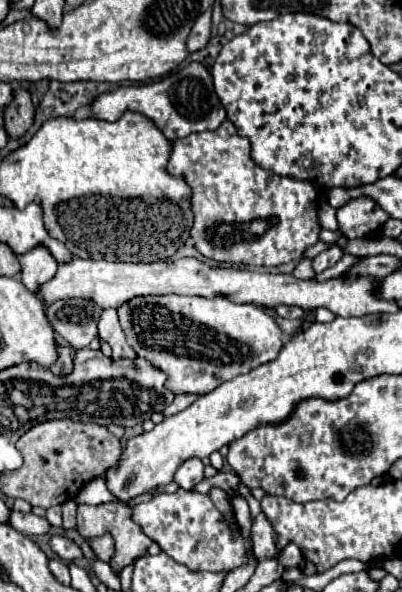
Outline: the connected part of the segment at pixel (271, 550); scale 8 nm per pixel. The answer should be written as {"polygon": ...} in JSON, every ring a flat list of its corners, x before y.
{"polygon":[[245,485,239,487,239,493,247,497,249,507,251,507,251,533,253,533,253,551,257,559,269,559,269,557,279,557,281,549,277,547,277,533,269,519,265,517,261,509,261,501,257,501,253,495,249,495,249,489]]}

